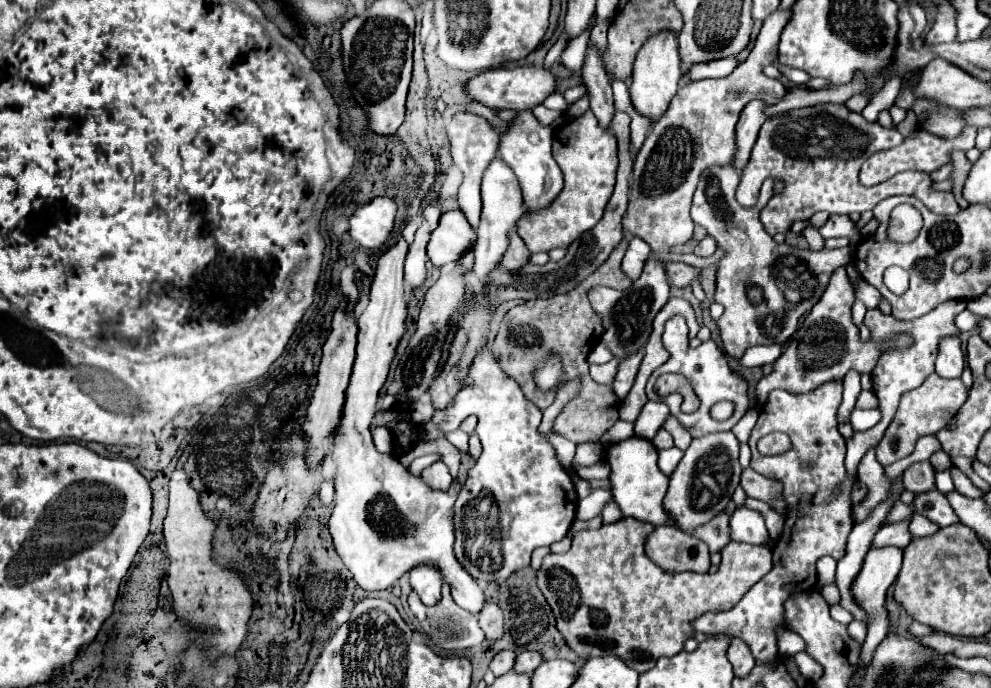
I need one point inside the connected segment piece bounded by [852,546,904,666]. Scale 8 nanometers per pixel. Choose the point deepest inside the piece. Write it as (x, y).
(881, 567)

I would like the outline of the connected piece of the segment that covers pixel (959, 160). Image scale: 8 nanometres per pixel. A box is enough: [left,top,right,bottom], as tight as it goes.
[950,150,972,208]

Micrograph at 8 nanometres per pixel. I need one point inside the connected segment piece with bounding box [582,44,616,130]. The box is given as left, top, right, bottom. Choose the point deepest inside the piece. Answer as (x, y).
(599, 92)

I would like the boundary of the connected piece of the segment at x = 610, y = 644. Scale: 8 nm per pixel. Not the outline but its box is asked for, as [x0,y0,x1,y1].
[538,518,772,672]

